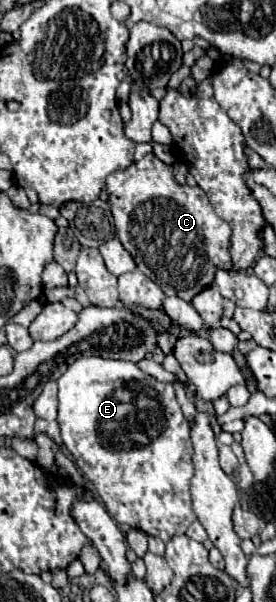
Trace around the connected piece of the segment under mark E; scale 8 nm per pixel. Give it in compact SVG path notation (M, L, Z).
M81 357L59 377L59 415L63 445L71 451L81 475L103 501L111 519L127 523L161 541L183 535L195 521L189 497L189 479L193 477L189 421L185 419L173 383L161 383L143 373L135 363L103 357Z

